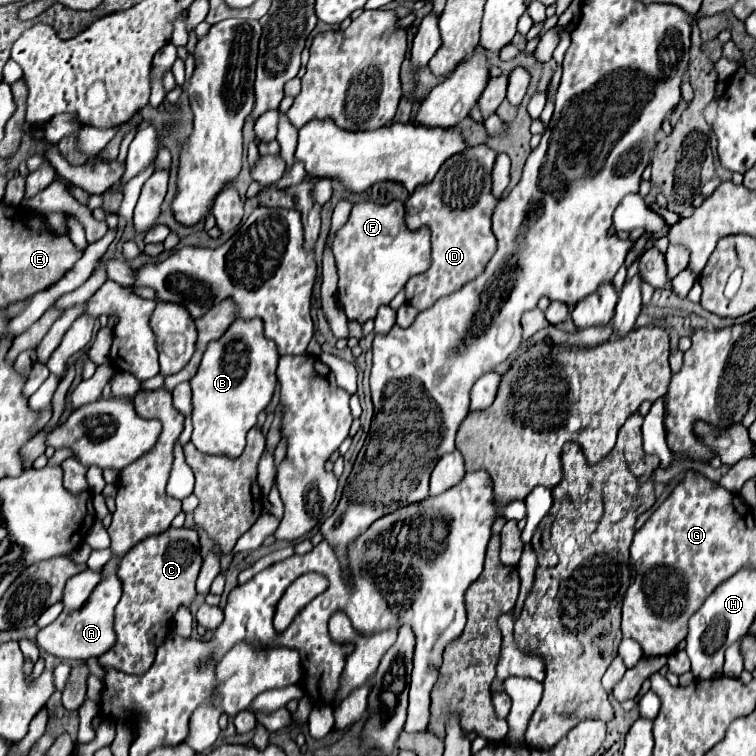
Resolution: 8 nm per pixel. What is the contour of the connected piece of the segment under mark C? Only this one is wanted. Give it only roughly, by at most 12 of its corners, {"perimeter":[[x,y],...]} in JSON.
{"perimeter":[[192,528],[148,536],[120,562],[118,640],[102,668],[152,666],[196,596]]}

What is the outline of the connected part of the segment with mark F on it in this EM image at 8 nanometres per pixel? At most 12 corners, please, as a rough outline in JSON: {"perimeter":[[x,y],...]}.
{"perimeter":[[356,202],[332,252],[360,324],[432,264],[404,202]]}

